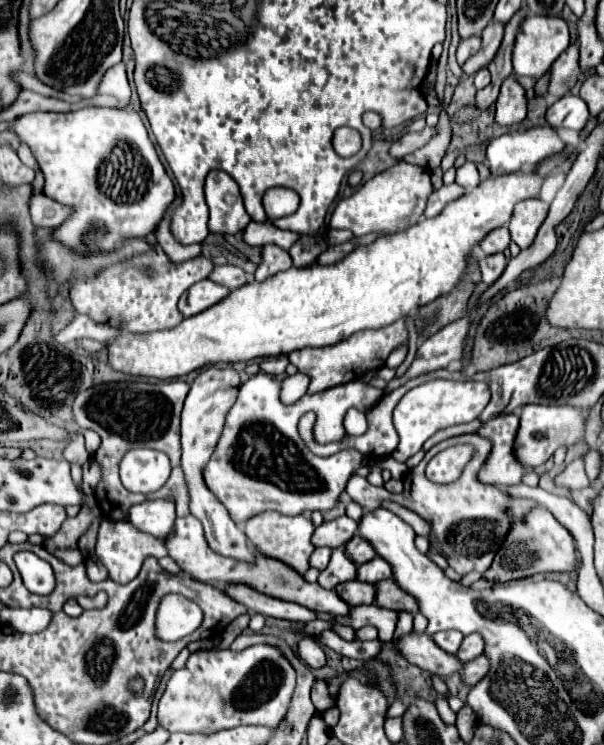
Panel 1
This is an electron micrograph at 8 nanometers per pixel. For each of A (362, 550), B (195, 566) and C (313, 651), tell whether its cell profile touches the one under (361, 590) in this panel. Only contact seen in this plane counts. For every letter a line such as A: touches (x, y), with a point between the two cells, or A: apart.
A: apart
B: touches (341, 598)
C: apart

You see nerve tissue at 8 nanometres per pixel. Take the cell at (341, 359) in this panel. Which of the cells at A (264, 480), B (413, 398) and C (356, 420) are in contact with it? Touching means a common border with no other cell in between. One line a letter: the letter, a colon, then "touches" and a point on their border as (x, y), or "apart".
A: touches (333, 386)
B: apart
C: apart

